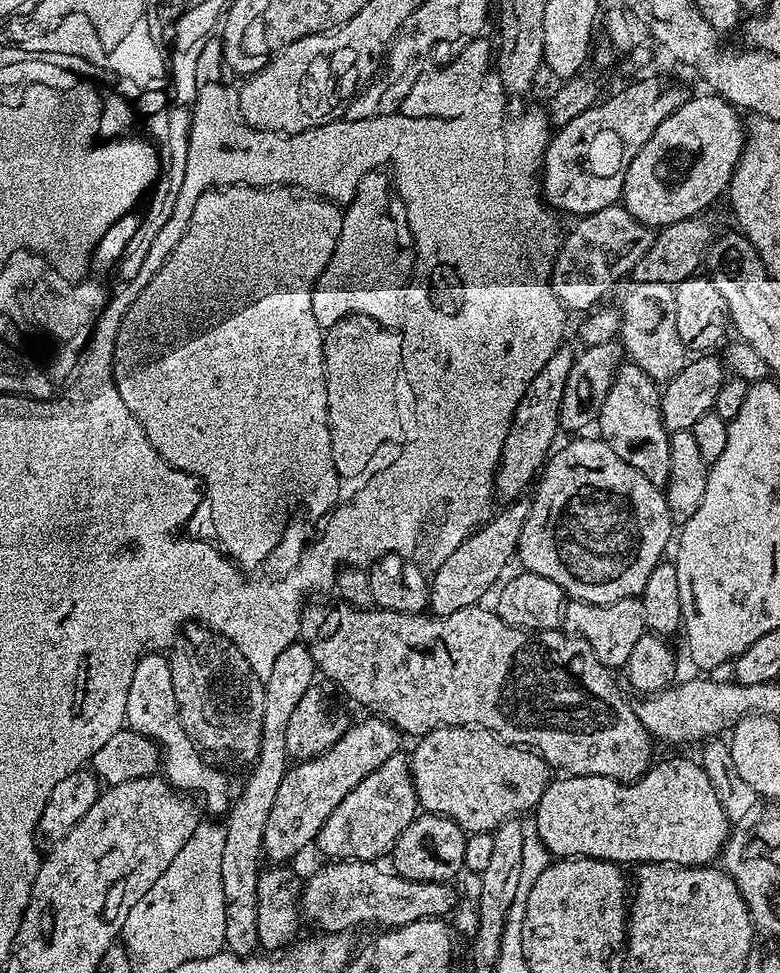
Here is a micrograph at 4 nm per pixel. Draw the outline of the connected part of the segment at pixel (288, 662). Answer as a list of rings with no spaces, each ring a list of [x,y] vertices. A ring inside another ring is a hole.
[[[297,642],[278,654],[273,672],[264,683],[263,734],[260,750],[250,774],[238,796],[231,803],[224,822],[226,841],[222,850],[221,875],[223,901],[226,904],[227,951],[238,956],[253,955],[259,947],[257,938],[257,894],[258,878],[262,871],[263,834],[278,787],[290,767],[286,750],[286,729],[294,707],[302,695],[309,691],[316,679],[315,664],[308,648]]]

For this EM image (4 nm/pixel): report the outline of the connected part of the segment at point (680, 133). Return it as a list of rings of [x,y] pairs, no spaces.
[[[715,94],[707,95],[693,95],[678,111],[670,114],[670,118],[666,118],[666,122],[654,130],[650,142],[638,150],[638,158],[630,162],[630,170],[626,170],[622,207],[638,223],[650,229],[659,230],[679,220],[699,217],[704,212],[703,208],[710,207],[728,191],[728,183],[744,149],[746,128],[742,120],[740,124],[741,113],[727,100]]]

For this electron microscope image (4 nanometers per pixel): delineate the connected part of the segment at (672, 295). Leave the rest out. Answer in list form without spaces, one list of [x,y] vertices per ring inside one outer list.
[[[642,282],[641,284],[629,283],[624,297],[618,304],[620,313],[620,330],[618,339],[624,346],[627,359],[640,367],[651,380],[667,382],[676,377],[684,369],[686,363],[686,345],[682,338],[678,338],[678,310],[676,309],[676,289],[671,284],[664,282]]]

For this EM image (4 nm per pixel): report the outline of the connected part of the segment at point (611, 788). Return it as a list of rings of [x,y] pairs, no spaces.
[[[672,756],[669,760],[664,760],[648,769],[639,780],[625,782],[622,780],[611,780],[609,776],[569,776],[561,775],[553,779],[552,783],[546,786],[542,798],[536,803],[534,817],[536,824],[534,830],[540,836],[540,841],[548,848],[549,853],[556,858],[575,858],[578,856],[588,856],[592,860],[609,859],[621,866],[639,866],[642,864],[681,864],[687,868],[698,868],[708,866],[712,860],[721,855],[724,851],[724,844],[730,835],[730,821],[728,815],[724,813],[722,802],[718,800],[718,794],[714,792],[714,786],[710,784],[710,778],[706,778],[706,770],[695,759],[687,760],[684,756]]]

